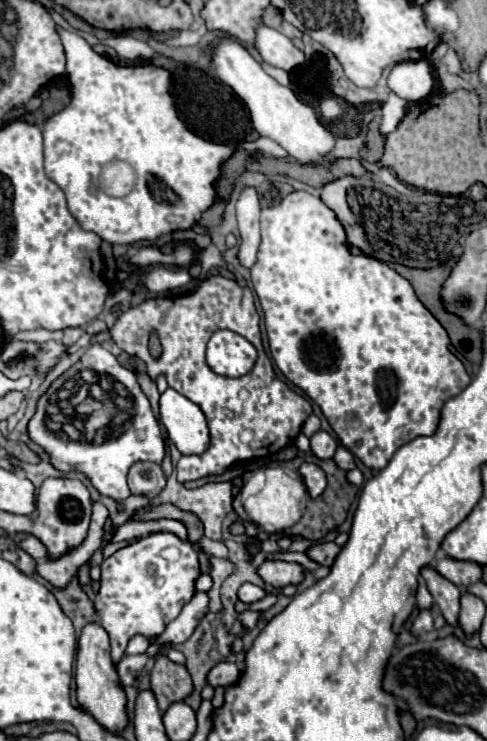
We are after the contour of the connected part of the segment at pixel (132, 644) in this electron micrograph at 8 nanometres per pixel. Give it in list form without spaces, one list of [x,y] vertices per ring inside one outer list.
[[[134,636],[134,638],[128,642],[126,654],[142,654],[146,648],[148,648],[148,638],[144,638],[144,636]]]

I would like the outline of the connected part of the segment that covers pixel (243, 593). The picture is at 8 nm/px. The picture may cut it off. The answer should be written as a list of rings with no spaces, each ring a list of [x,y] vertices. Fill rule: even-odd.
[[[244,584],[244,586],[240,588],[240,600],[246,602],[246,604],[252,604],[252,602],[264,598],[264,596],[266,596],[266,592],[264,592],[262,588],[254,586],[254,584]]]

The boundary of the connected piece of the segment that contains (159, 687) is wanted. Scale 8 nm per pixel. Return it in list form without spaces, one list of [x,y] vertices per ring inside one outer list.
[[[166,656],[158,658],[150,672],[150,688],[156,696],[160,710],[164,712],[172,702],[184,700],[192,692],[192,680],[186,666],[174,664]]]

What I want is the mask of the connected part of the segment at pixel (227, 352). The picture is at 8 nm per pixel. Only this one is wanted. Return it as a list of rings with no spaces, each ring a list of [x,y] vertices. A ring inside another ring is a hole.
[[[216,330],[208,342],[206,360],[216,374],[234,378],[252,370],[256,348],[232,330]]]

